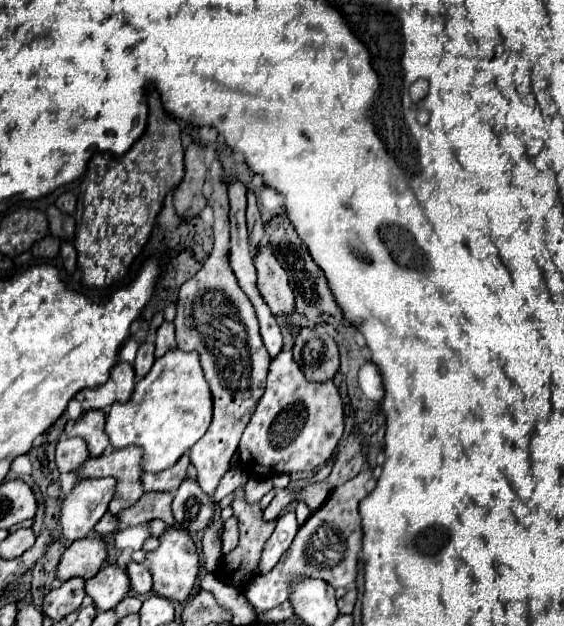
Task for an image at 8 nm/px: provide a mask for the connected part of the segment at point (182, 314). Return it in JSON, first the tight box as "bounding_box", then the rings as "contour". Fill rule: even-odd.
{"bounding_box":[176,147,270,495],"contour":[[[212,147],[206,149],[208,177],[214,185],[214,193],[208,205],[214,209],[214,249],[200,271],[188,279],[178,293],[176,301],[176,343],[180,351],[196,351],[202,363],[204,377],[210,385],[214,417],[206,435],[190,449],[190,463],[198,469],[198,481],[206,495],[214,495],[218,479],[228,471],[230,457],[234,455],[240,435],[248,425],[256,403],[264,393],[266,373],[270,365],[270,355],[262,343],[258,319],[250,299],[240,289],[230,265],[228,265],[228,187],[222,181],[222,165],[216,159]]]}

